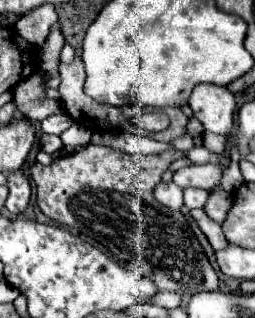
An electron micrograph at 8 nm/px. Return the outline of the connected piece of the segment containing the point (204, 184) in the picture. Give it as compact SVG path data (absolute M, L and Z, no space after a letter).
M193 164L187 168L181 168L175 172L173 182L179 184L181 188L201 188L207 192L213 192L219 186L221 180L221 166L219 164Z

